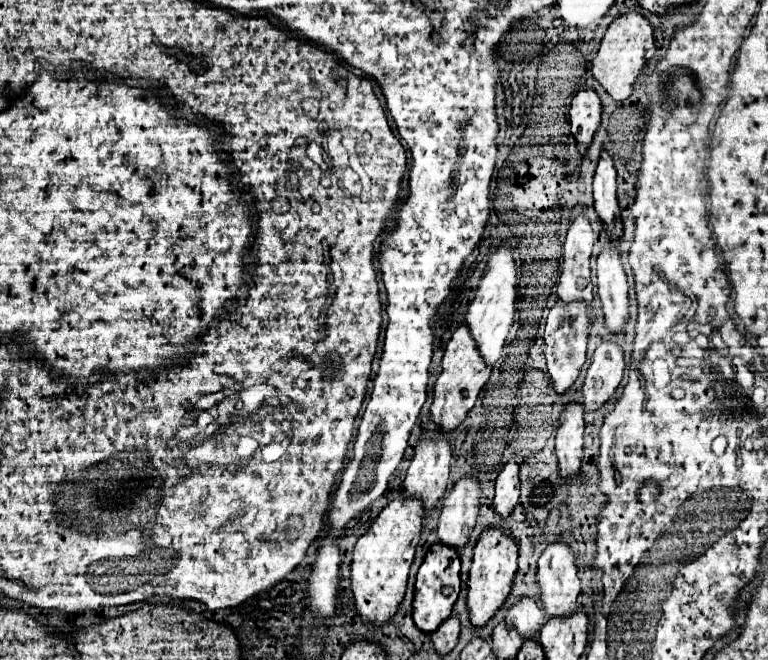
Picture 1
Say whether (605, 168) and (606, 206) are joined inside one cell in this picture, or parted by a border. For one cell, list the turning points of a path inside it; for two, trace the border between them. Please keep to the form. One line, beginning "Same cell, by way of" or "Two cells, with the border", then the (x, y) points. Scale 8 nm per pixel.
Same cell, by way of (607, 204)

